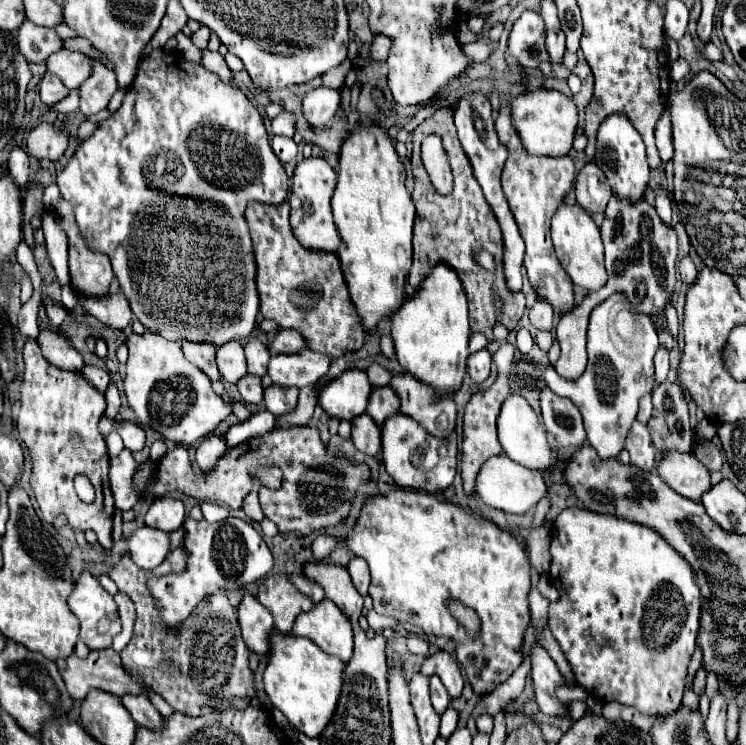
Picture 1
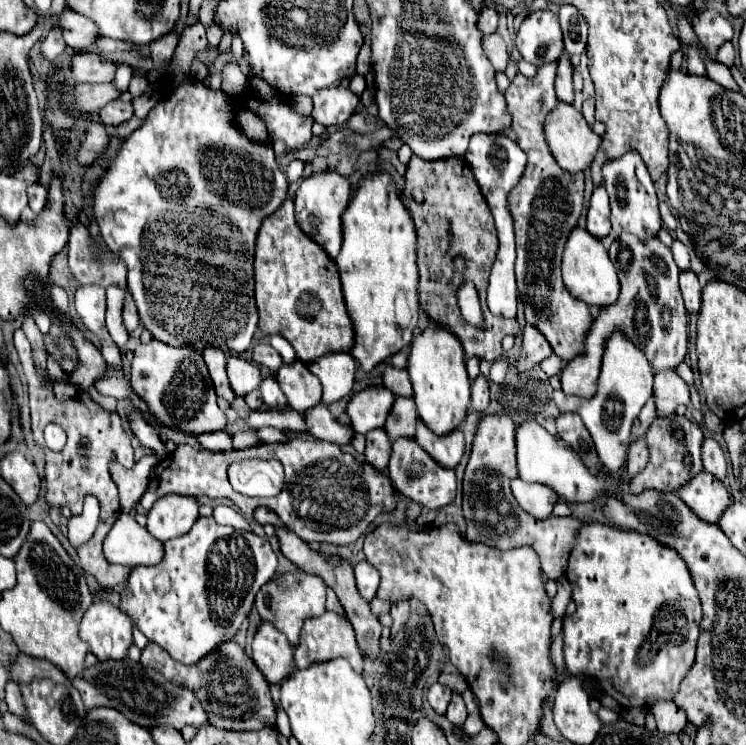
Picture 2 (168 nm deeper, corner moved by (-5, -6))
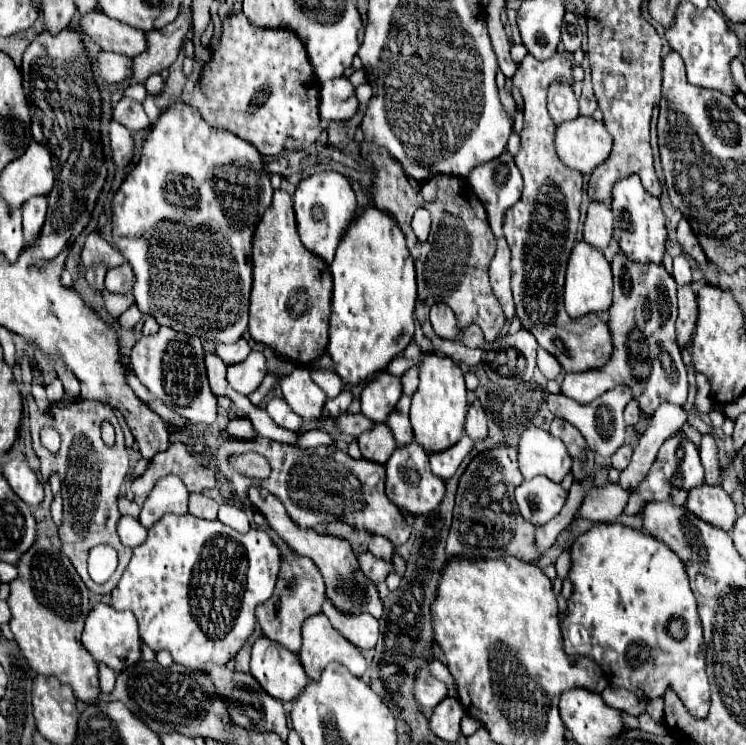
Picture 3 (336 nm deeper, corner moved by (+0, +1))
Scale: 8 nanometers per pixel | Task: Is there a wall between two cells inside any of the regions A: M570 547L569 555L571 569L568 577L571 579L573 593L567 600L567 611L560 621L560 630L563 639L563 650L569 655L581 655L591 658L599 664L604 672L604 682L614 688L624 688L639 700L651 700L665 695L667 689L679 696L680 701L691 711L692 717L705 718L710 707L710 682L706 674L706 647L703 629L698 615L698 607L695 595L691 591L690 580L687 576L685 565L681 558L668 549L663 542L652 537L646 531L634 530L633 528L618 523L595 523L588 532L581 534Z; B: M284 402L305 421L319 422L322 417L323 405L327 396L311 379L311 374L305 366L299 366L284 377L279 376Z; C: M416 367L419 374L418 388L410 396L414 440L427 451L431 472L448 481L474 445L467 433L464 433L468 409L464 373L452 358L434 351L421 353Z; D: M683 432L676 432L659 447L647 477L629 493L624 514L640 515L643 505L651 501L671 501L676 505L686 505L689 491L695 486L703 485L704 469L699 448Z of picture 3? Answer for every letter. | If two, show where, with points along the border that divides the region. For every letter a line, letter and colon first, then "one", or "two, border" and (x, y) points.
A: one
B: one
C: two, border (464, 433), (453, 445), (445, 449), (436, 450), (429, 455)
D: one

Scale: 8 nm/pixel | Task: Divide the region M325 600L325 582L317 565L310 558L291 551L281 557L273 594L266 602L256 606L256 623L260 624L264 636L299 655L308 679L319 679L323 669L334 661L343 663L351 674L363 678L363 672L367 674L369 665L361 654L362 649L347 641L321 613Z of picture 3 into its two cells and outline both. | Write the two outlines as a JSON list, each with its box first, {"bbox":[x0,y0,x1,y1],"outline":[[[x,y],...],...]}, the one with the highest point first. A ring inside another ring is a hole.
[{"bbox":[256,551,325,654],"outline":[[[291,551],[281,557],[273,594],[266,602],[256,606],[256,623],[260,624],[264,636],[298,654],[302,646],[303,621],[308,616],[321,612],[325,600],[325,582],[317,565],[310,558],[298,556]]]},{"bbox":[298,612,369,679],"outline":[[[319,612],[308,616],[302,625],[302,646],[298,653],[299,659],[307,674],[308,679],[319,679],[323,669],[330,665],[330,662],[341,662],[351,672],[351,674],[363,678],[363,672],[367,674],[369,670],[368,662],[361,654],[362,649],[352,645],[340,632],[337,631],[327,619],[325,614]]]}]

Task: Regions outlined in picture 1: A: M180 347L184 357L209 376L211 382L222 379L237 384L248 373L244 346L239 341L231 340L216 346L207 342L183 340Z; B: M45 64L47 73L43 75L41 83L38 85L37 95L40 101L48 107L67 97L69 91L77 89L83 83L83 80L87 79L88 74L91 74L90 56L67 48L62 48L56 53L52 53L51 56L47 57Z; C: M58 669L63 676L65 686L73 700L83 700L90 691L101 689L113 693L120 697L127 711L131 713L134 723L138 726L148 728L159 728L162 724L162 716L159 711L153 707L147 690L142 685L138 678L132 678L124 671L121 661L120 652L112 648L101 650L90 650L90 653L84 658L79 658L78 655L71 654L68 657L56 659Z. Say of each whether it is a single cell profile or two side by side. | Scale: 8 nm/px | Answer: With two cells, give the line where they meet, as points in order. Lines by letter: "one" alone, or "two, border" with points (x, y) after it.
A: two, border (217, 346), (215, 349), (215, 363), (222, 378)
B: two, border (47, 72), (56, 74), (69, 90)
C: two, border (146, 692), (134, 693), (127, 691), (120, 697)

